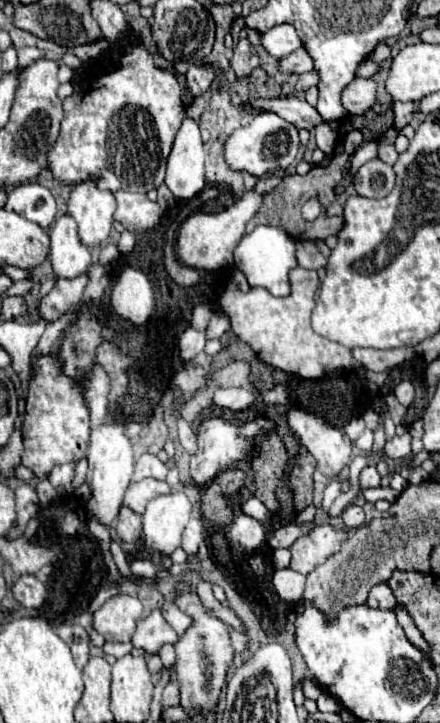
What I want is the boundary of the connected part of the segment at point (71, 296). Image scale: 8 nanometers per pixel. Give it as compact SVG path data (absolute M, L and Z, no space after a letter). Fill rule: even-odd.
M88 273L76 277L76 279L58 279L54 289L42 297L38 313L40 319L52 323L60 319L64 313L68 313L74 305L80 303L82 293L88 283Z

